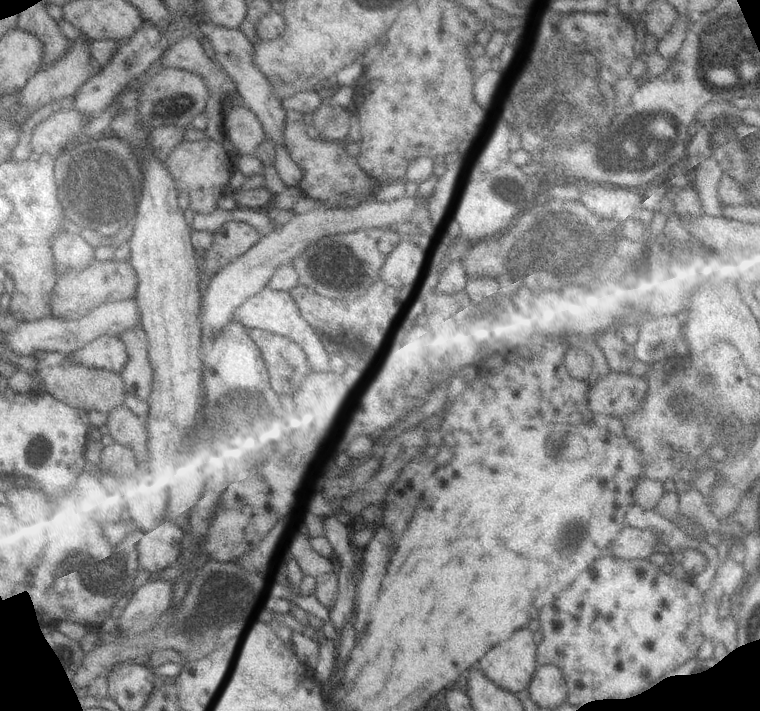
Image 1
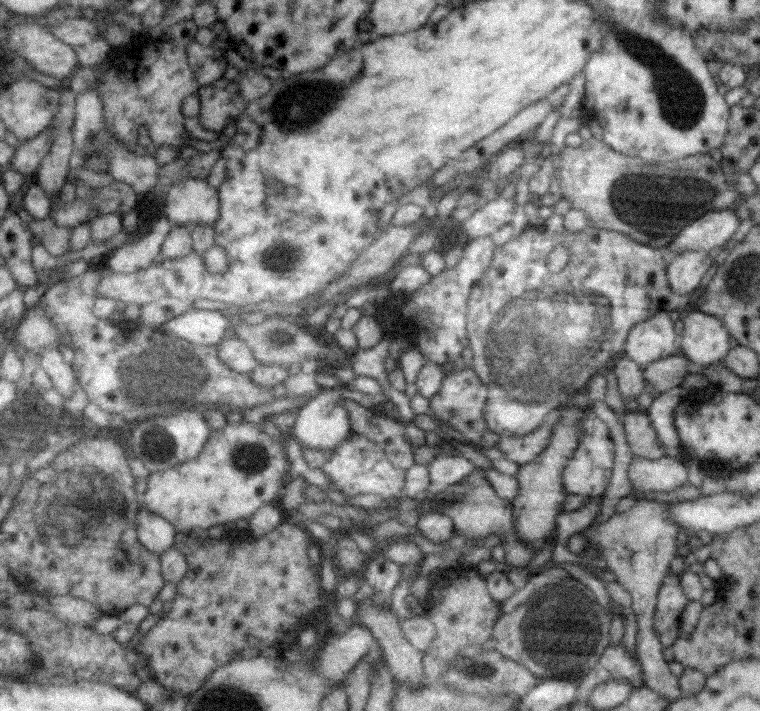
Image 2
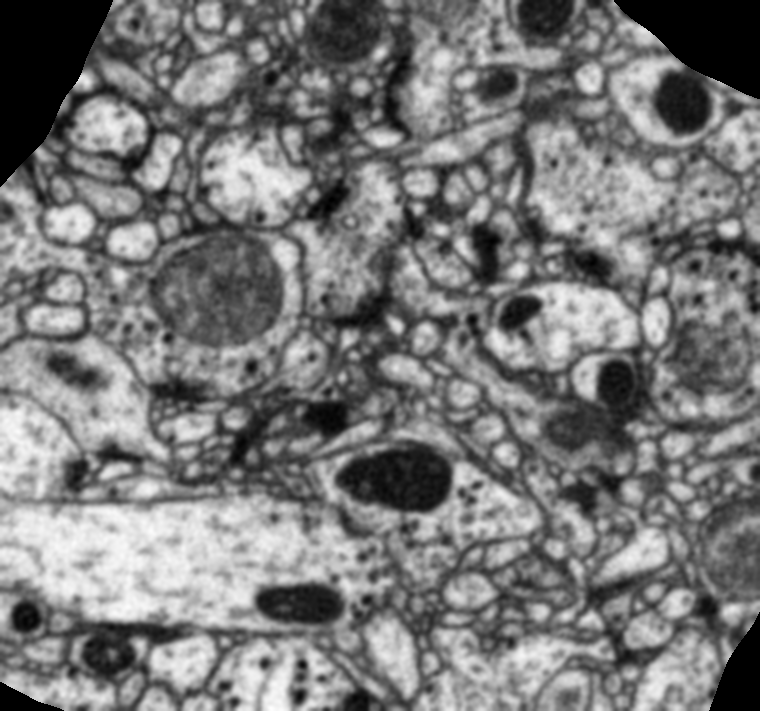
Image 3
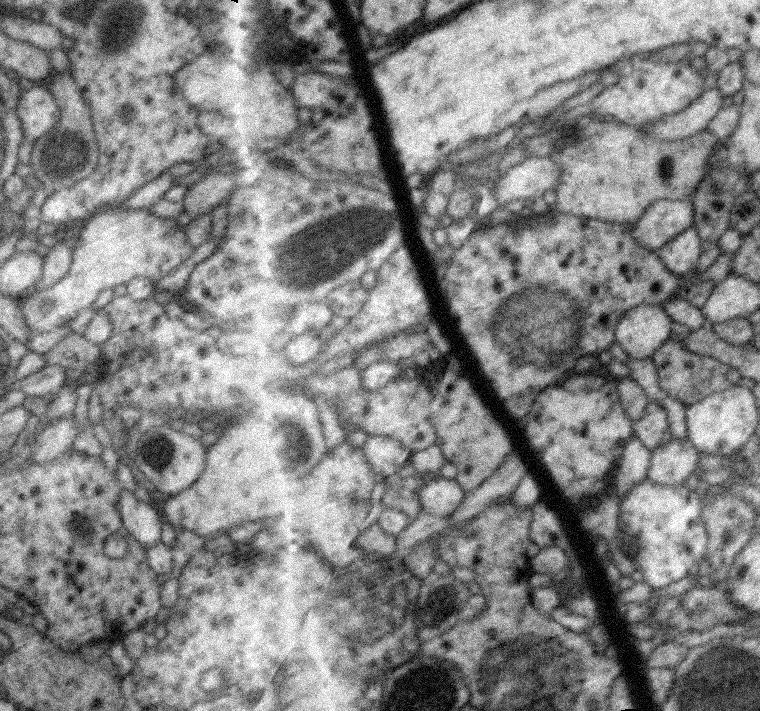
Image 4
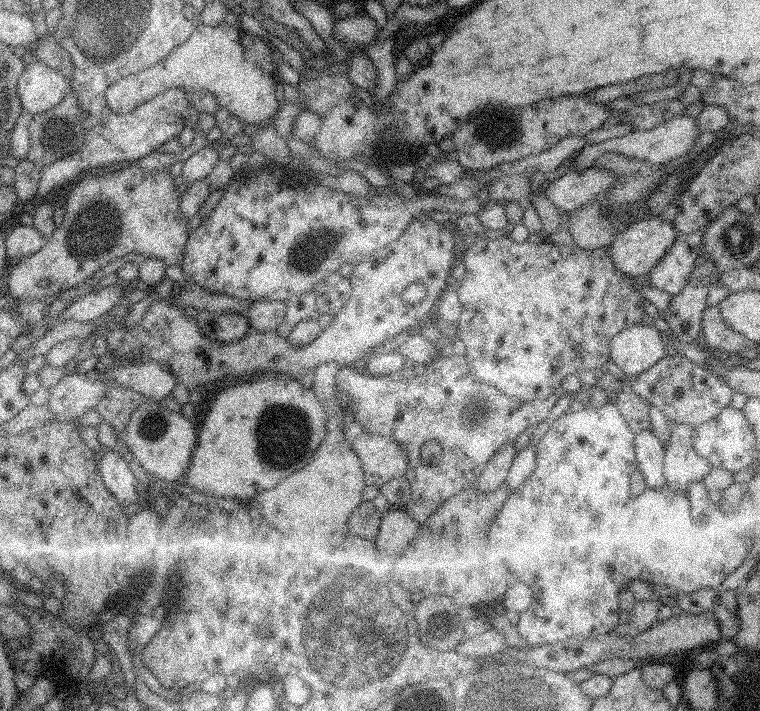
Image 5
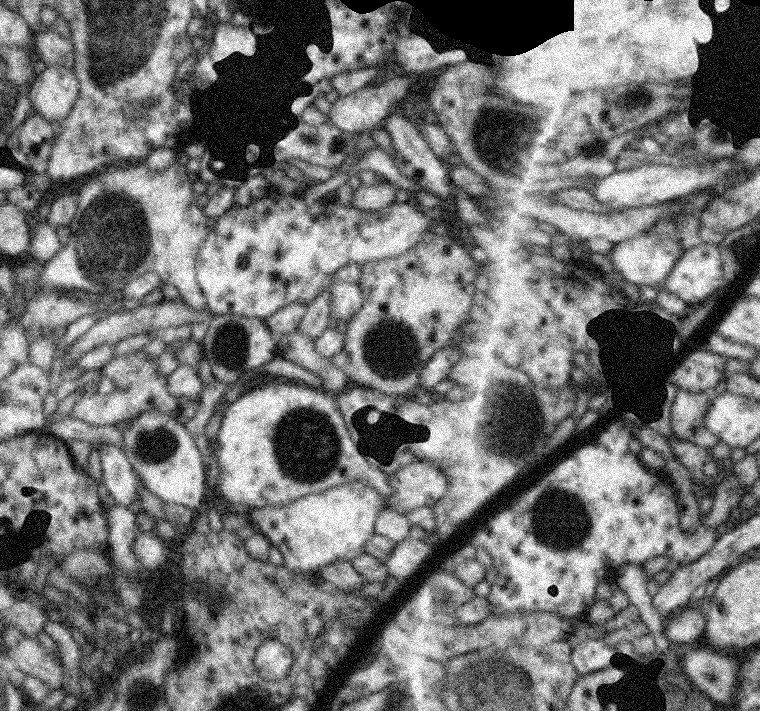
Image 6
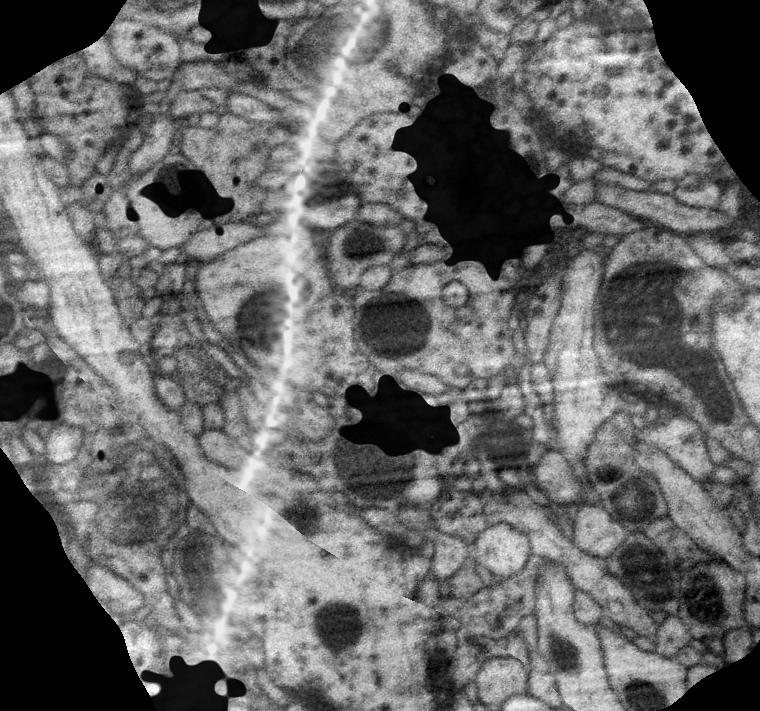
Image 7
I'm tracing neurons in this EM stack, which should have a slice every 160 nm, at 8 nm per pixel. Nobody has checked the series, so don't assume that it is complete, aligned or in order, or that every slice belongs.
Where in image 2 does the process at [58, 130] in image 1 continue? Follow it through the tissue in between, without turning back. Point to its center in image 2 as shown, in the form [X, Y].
[612, 694]

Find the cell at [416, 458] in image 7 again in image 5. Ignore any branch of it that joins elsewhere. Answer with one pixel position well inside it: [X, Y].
[471, 420]

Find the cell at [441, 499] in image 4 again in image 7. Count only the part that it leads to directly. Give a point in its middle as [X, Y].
[218, 447]

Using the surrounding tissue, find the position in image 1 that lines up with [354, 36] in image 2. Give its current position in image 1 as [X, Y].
[536, 625]

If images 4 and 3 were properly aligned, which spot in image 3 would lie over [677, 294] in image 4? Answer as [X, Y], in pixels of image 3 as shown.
[92, 255]

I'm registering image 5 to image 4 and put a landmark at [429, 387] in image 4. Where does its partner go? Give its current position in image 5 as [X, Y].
[408, 390]

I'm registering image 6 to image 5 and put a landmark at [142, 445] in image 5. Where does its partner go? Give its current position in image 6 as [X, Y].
[155, 462]

